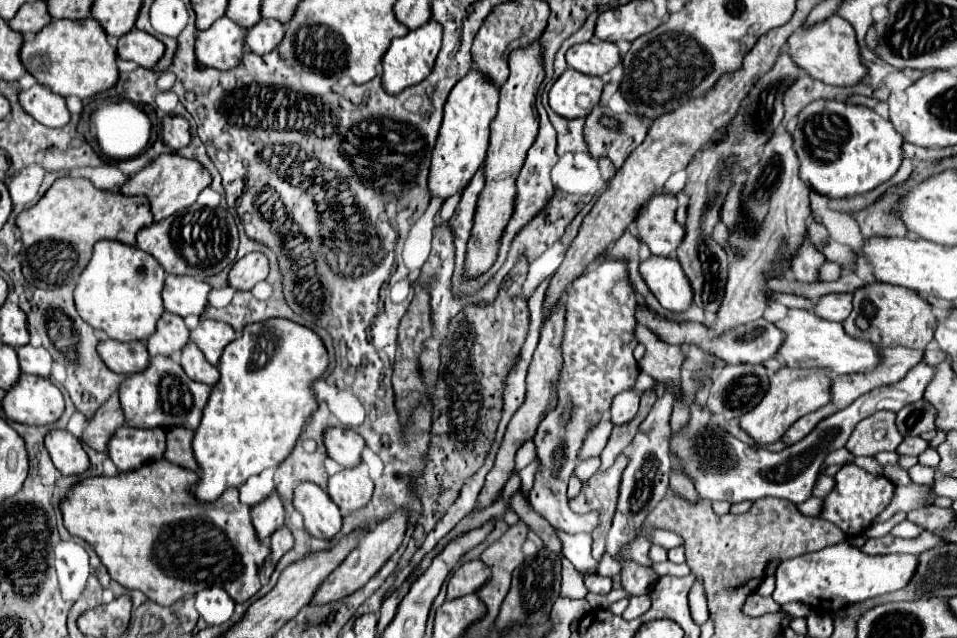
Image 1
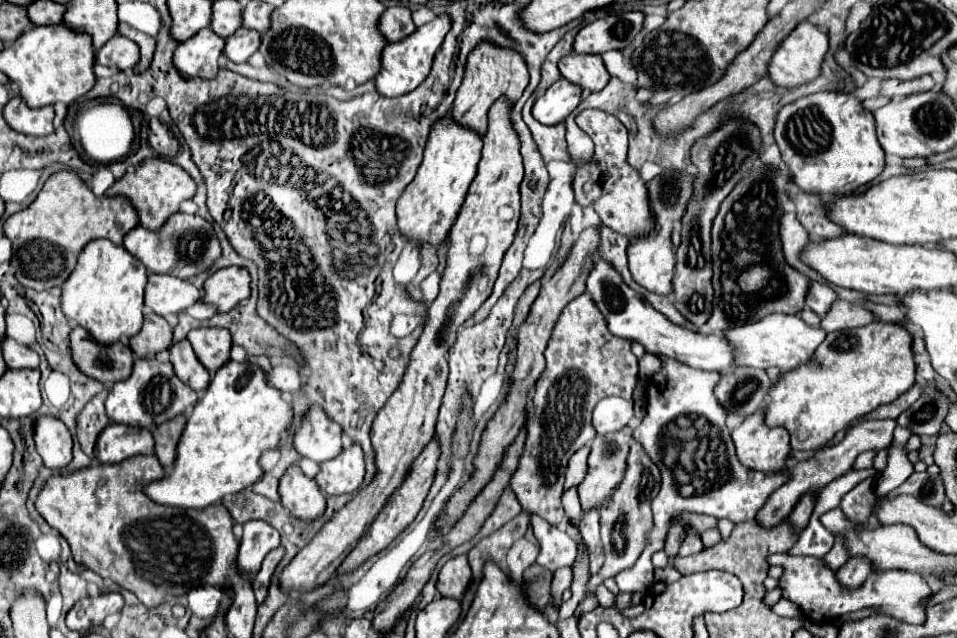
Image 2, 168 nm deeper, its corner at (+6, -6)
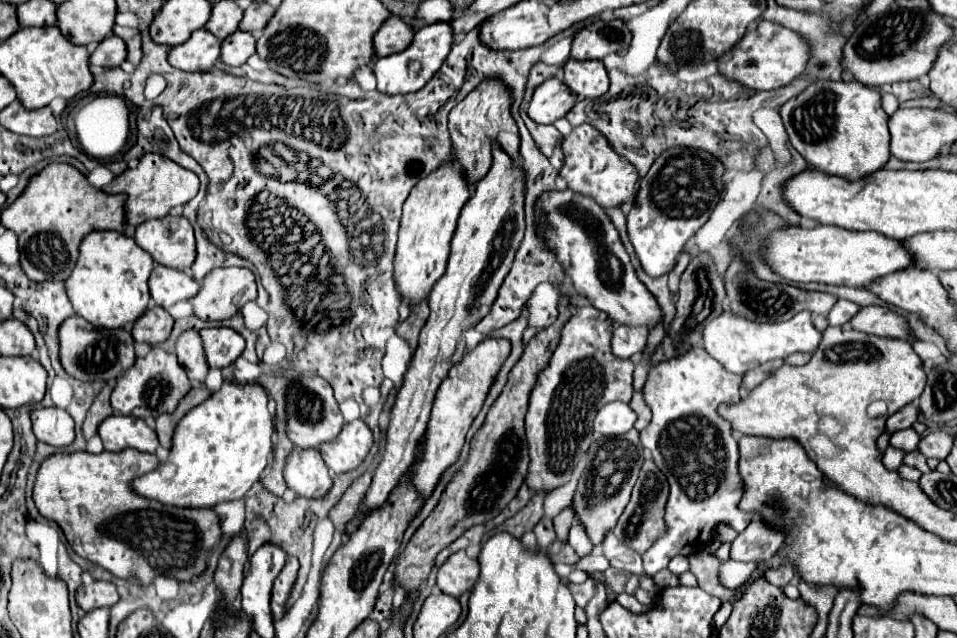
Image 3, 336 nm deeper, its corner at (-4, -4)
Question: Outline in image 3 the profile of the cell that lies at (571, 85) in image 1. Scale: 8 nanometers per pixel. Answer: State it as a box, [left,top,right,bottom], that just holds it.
[527,78,577,124]

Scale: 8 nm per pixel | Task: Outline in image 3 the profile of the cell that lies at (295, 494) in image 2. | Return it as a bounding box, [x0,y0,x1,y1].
[283,448,333,498]

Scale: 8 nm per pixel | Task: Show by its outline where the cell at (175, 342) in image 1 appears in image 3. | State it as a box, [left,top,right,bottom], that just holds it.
[131,306,173,344]

